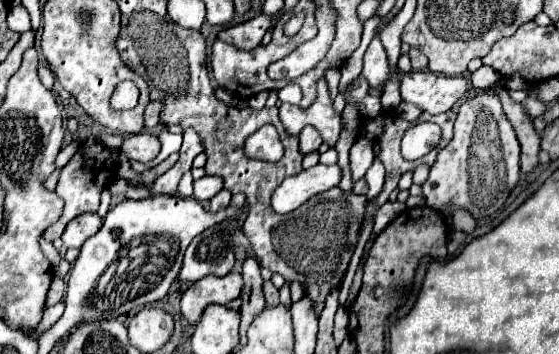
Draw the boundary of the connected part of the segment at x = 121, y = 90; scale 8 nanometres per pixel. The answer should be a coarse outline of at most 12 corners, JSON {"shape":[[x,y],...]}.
{"shape":[[134,82],[116,86],[110,108],[130,110],[138,104],[138,88]]}

